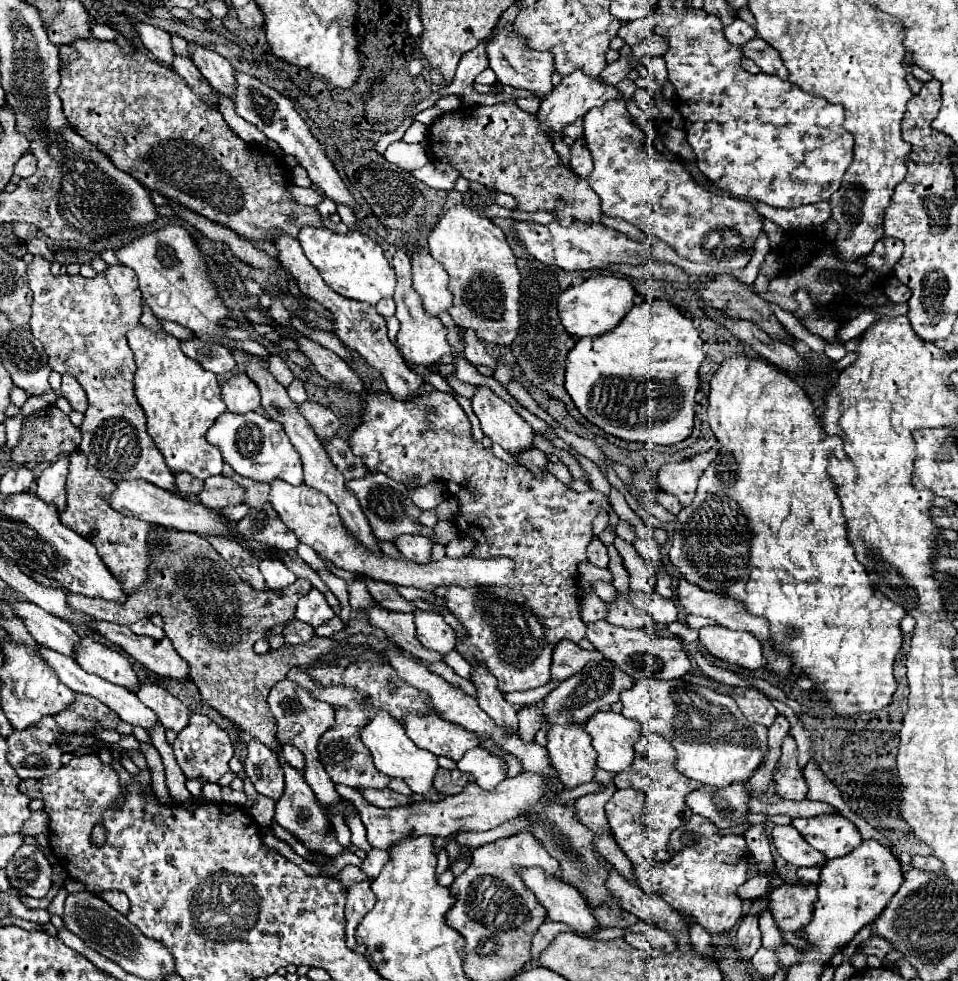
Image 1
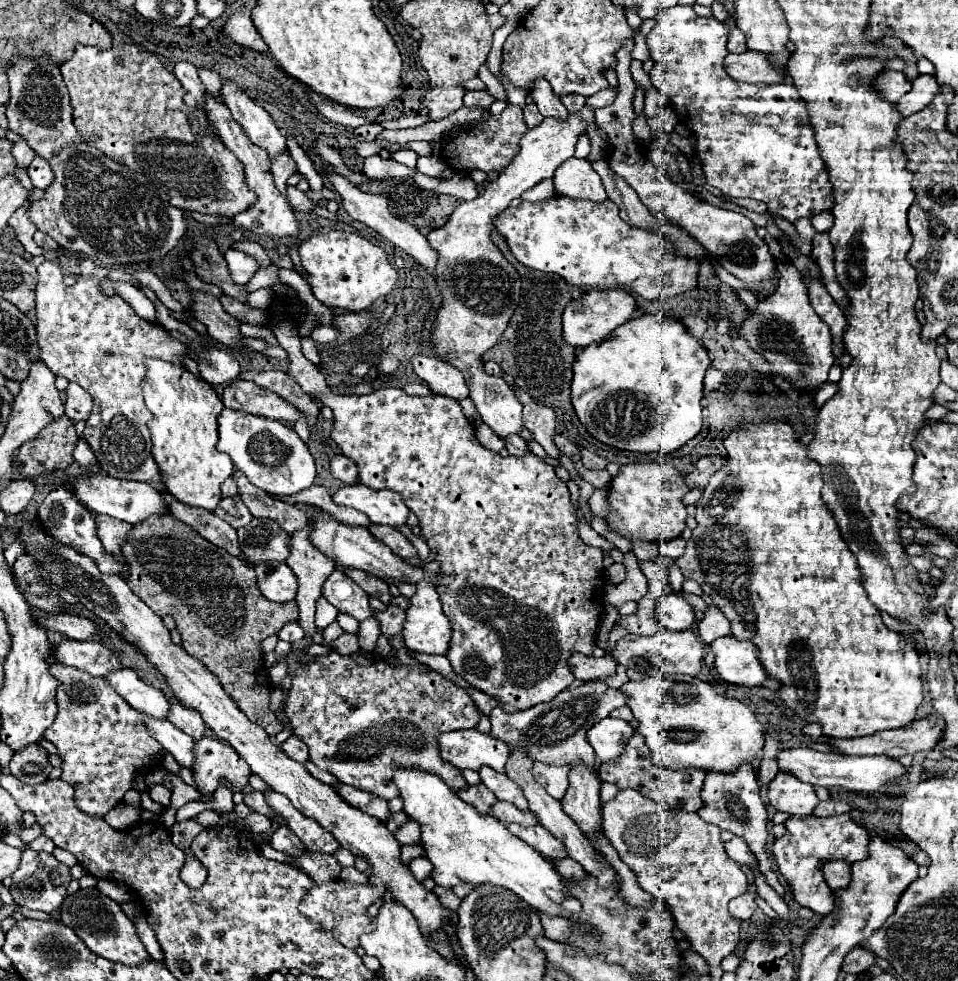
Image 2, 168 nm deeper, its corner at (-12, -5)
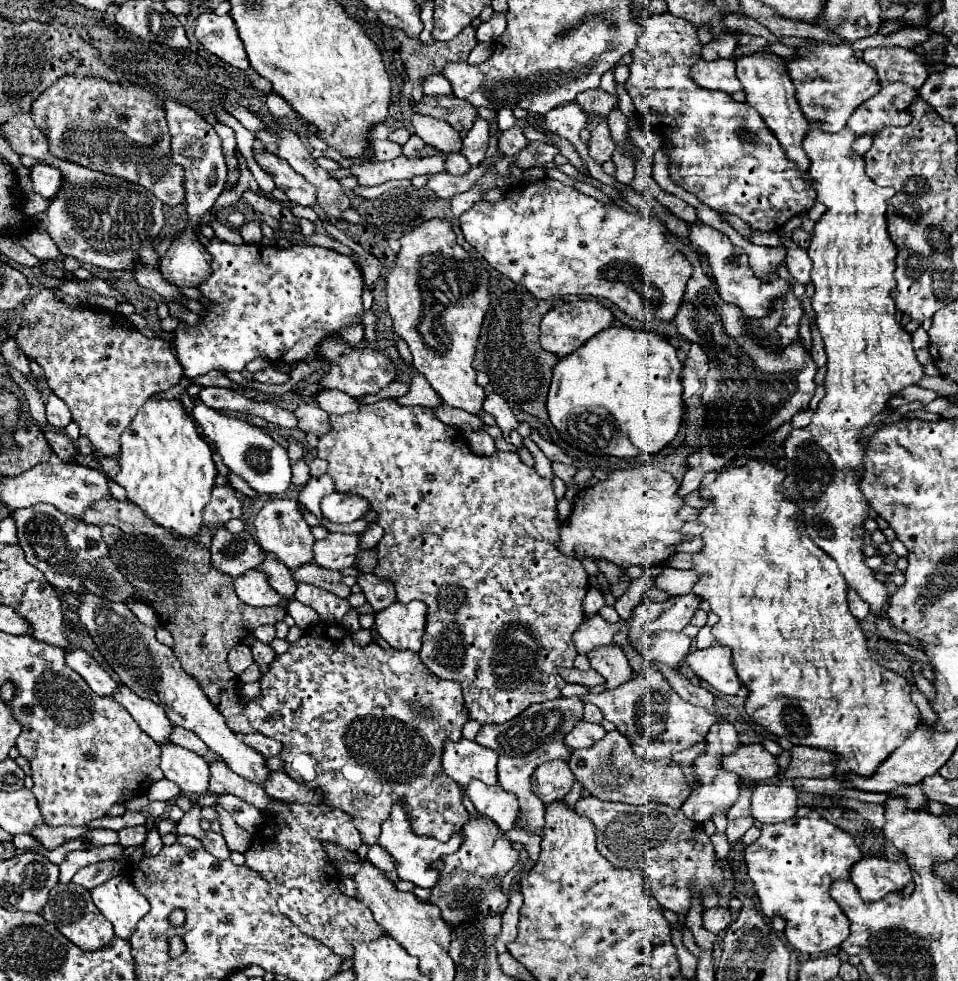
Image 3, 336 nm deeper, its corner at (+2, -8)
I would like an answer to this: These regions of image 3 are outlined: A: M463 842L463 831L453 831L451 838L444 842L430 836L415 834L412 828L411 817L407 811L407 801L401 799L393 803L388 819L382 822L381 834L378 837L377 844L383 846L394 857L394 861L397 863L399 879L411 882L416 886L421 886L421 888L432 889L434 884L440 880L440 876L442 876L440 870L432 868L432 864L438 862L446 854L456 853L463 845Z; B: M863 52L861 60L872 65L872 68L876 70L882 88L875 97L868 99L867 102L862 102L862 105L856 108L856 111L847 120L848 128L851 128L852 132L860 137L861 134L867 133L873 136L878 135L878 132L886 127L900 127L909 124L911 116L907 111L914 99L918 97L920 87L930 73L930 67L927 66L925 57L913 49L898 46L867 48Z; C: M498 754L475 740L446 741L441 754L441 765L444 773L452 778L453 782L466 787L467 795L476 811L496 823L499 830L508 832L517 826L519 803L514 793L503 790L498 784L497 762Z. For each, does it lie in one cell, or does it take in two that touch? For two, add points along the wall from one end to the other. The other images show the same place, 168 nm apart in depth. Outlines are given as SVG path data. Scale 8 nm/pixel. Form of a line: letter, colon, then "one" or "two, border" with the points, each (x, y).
A: one
B: one
C: two, border (496, 783), (487, 784), (481, 779), (474, 777), (464, 786)

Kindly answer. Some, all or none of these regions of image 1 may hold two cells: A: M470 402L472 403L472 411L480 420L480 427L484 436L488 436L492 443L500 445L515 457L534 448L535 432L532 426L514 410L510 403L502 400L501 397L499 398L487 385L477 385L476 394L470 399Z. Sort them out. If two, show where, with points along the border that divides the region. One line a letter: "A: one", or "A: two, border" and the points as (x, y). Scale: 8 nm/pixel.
A: one

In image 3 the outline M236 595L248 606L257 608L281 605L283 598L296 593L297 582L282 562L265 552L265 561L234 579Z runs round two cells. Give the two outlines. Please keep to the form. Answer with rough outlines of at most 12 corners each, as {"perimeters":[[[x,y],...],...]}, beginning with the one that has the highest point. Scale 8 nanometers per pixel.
{"perimeters":[[[265,552],[257,567],[270,577],[283,598],[296,593],[297,582],[282,562]],[[264,571],[234,579],[236,595],[257,608],[281,605]]]}

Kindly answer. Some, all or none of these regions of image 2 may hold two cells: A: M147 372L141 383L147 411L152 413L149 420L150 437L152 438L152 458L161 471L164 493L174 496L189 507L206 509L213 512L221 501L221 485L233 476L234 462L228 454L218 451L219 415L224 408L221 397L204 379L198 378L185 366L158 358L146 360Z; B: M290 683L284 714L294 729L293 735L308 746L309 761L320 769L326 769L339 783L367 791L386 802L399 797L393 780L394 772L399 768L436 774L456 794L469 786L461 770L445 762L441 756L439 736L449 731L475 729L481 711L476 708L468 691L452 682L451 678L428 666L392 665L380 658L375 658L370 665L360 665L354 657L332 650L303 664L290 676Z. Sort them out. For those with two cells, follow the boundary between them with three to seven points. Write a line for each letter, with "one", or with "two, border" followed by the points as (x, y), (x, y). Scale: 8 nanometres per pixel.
A: one
B: one

